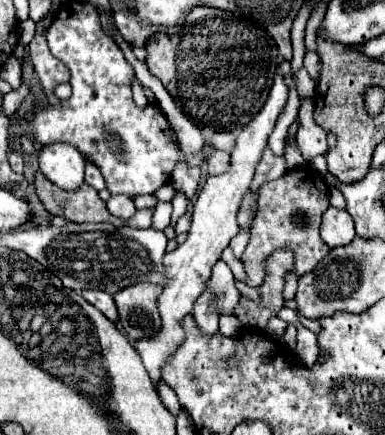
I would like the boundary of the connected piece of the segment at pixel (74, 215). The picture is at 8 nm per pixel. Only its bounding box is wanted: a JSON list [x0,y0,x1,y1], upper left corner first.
[33,172,123,226]

